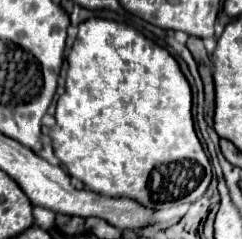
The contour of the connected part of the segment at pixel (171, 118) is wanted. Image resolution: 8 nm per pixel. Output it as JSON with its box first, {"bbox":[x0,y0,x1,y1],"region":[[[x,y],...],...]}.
{"bbox":[50,18,212,210],"region":[[[88,18],[86,22],[82,22],[78,26],[78,36],[76,42],[72,46],[72,52],[68,56],[68,76],[66,76],[66,94],[58,98],[58,106],[56,106],[56,126],[52,126],[50,130],[50,138],[52,138],[52,146],[54,146],[54,154],[56,158],[66,166],[68,174],[82,180],[84,186],[88,186],[94,192],[100,192],[104,196],[126,196],[132,198],[136,202],[140,202],[146,208],[154,208],[154,210],[162,210],[162,206],[176,206],[182,202],[194,202],[198,200],[210,180],[212,180],[212,166],[208,156],[202,150],[202,144],[196,136],[194,130],[194,120],[192,120],[192,90],[190,84],[186,80],[186,76],[182,74],[178,62],[174,60],[174,56],[158,46],[154,40],[146,38],[142,32],[138,32],[136,28],[128,26],[128,24],[120,24],[114,20],[104,20],[104,18]]]}

